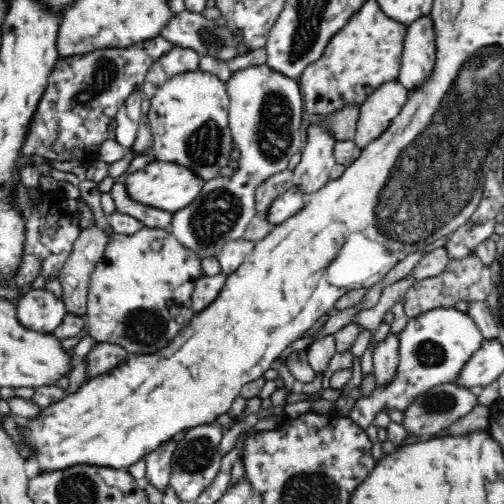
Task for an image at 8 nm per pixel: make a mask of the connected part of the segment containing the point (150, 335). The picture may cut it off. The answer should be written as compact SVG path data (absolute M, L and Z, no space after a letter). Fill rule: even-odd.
M56 169L48 170L47 175L76 186L80 197L94 211L96 225L108 235L102 258L90 274L84 315L87 332L97 342L118 344L134 355L151 355L168 346L176 332L188 326L196 314L191 296L196 282L203 276L201 262L167 229L143 226L131 235L114 232L108 216L102 212L97 183ZM170 308L176 308L176 314Z

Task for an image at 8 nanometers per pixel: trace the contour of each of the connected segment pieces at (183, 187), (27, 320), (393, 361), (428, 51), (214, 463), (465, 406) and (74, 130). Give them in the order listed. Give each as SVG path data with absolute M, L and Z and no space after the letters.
M164 160L153 161L144 169L126 174L123 181L132 200L169 213L174 213L188 206L201 193L206 182L190 168Z
M32 290L16 300L16 319L22 327L50 334L66 316L64 301L48 290Z
M388 335L383 341L377 343L373 350L373 374L375 388L381 389L392 382L396 376L399 363L399 337Z
M430 16L418 18L407 26L398 83L408 91L424 86L436 64L436 40Z
M217 423L203 424L189 429L184 439L177 442L171 462L169 484L178 497L187 502L195 502L200 494L214 481L216 472L220 470L220 442L222 442L221 425Z
M450 382L438 384L426 392L422 392L420 396L416 396L416 400L402 410L401 425L409 435L417 440L422 440L422 438L435 439L440 437L458 418L468 414L478 403L478 397L472 393L472 389L458 387L458 385Z
M158 36L152 38L151 40L146 40L143 42L132 44L132 46L127 48L98 50L84 55L69 56L66 58L59 57L57 60L57 64L54 66L53 72L50 74L46 90L43 92L42 98L38 100L36 112L34 112L34 116L32 116L32 120L30 120L28 124L27 136L21 147L21 151L23 152L23 154L24 155L36 154L36 156L42 156L42 158L50 160L58 160L58 162L81 161L88 163L96 160L99 154L100 144L108 140L108 127L110 126L110 122L112 122L112 120L115 120L116 113L118 112L118 109L122 106L122 104L124 104L125 98L128 98L128 96L130 96L130 92L134 92L134 88L142 87L142 83L145 80L145 75L147 74L147 71L150 70L150 66L152 66L154 62L158 62L158 59L160 59L162 55L170 54L170 52L172 52L174 48L176 48L176 45Z

